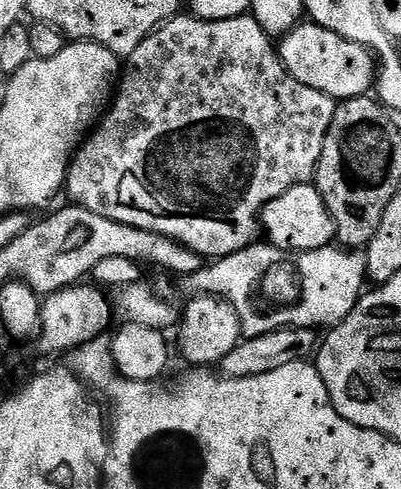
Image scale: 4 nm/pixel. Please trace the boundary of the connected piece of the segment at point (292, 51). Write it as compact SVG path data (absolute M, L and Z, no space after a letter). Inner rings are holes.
M302 23L296 25L279 41L281 61L299 83L315 87L334 99L366 96L374 88L379 73L379 61L372 49L340 37L322 25Z

